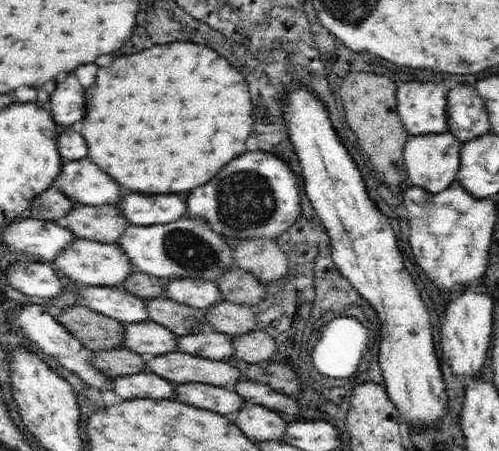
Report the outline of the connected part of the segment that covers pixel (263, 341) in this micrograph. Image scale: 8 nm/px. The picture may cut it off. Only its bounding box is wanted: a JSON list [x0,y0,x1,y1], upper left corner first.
[230,329,277,363]

